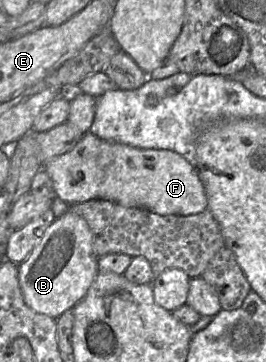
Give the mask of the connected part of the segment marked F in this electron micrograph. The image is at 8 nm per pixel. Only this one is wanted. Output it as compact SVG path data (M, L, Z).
M91 132L82 136L75 147L43 165L52 179L56 195L68 204L83 203L90 199L104 199L125 207L144 208L162 216L188 216L207 209L208 199L190 157L168 149L140 149L129 145L107 141Z

